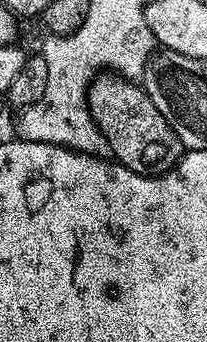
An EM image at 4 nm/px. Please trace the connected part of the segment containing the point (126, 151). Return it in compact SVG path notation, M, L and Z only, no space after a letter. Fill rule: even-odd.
M101 73L87 88L89 114L109 143L112 158L140 175L163 175L174 170L183 154L175 129L155 109L155 101L134 80L116 73Z

